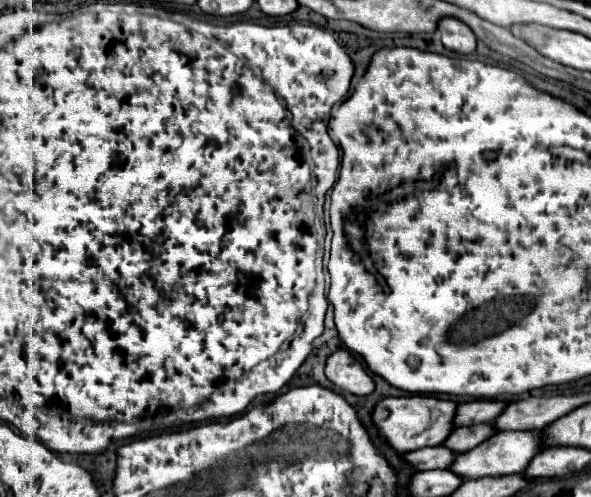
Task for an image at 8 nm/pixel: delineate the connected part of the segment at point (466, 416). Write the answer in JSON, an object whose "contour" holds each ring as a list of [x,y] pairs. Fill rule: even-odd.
{"contour":[[[470,400],[470,402],[462,402],[456,406],[456,414],[454,414],[454,426],[474,426],[474,424],[482,424],[482,422],[492,422],[502,410],[504,410],[504,402],[500,400]]]}

